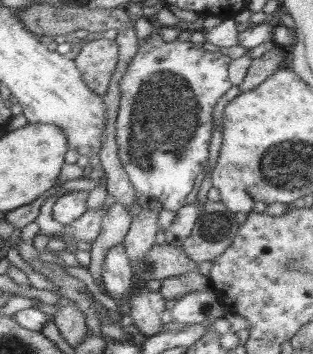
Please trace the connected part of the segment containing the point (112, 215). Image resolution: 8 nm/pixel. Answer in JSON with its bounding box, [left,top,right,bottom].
[86,204,131,283]

